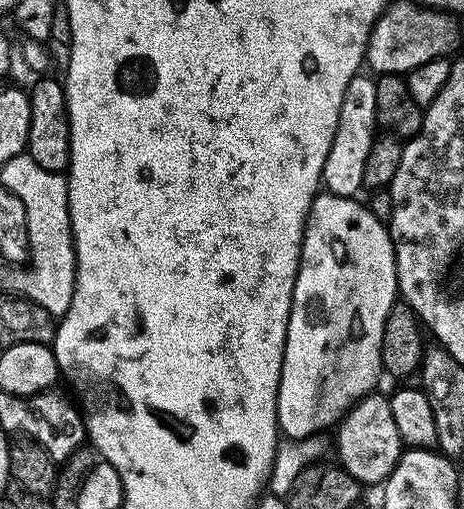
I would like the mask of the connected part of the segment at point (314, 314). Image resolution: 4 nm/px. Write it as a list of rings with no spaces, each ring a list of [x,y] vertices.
[[[321,194],[312,203],[312,213],[308,215],[308,225],[304,227],[304,245],[300,255],[300,269],[298,278],[294,286],[294,302],[292,303],[292,313],[290,314],[290,326],[288,327],[288,337],[286,338],[286,354],[284,355],[284,365],[282,366],[282,382],[280,383],[280,393],[278,394],[278,418],[280,419],[281,433],[290,440],[306,440],[312,436],[319,436],[327,433],[328,428],[335,429],[345,416],[357,404],[373,395],[380,384],[380,376],[384,372],[384,359],[382,358],[382,342],[384,341],[384,331],[386,322],[390,318],[390,310],[398,302],[400,283],[396,273],[396,245],[392,243],[392,233],[389,229],[372,213],[371,207],[367,203],[359,204],[359,199],[347,200],[341,196],[331,194]]]

